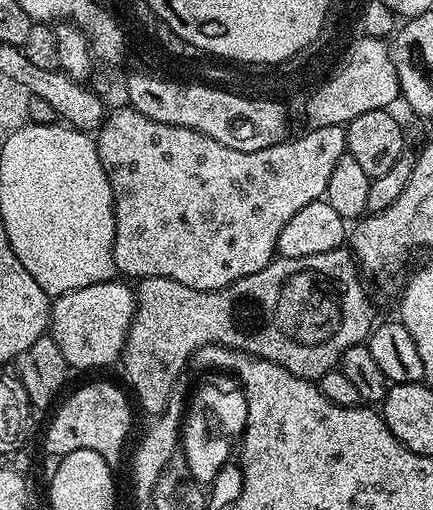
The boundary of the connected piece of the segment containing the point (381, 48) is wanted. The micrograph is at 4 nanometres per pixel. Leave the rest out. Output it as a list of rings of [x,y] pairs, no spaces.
[[[368,37],[357,46],[356,53],[353,53],[352,60],[341,77],[333,81],[329,88],[317,93],[316,100],[310,105],[312,118],[308,124],[313,127],[346,126],[367,111],[393,107],[393,104],[398,104],[400,96],[401,88],[390,46],[380,37]]]

